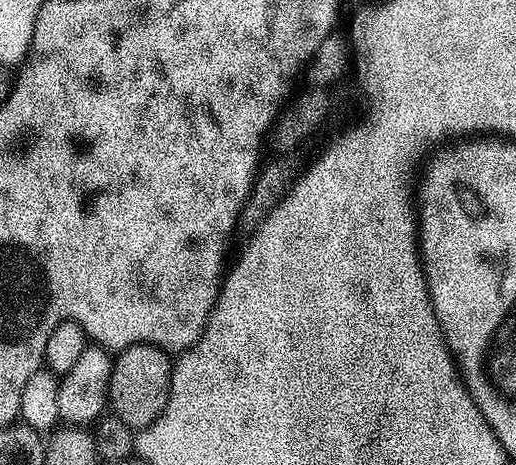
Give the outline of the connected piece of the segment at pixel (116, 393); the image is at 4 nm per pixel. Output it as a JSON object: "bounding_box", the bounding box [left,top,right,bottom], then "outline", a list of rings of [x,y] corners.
{"bounding_box":[109,344,174,430],"outline":[[[136,344],[116,353],[111,378],[109,398],[112,415],[118,416],[127,427],[140,430],[151,426],[163,414],[169,401],[174,361],[170,353],[150,344]]]}

